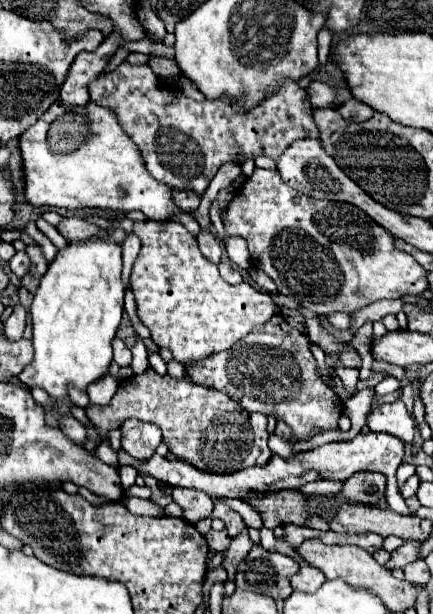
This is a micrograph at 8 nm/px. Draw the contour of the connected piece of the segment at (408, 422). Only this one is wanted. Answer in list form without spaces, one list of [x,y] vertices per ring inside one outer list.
[[[396,400],[392,404],[384,404],[368,414],[368,428],[372,432],[386,432],[402,442],[412,442],[416,432],[416,422],[412,414],[406,410],[402,400]]]

